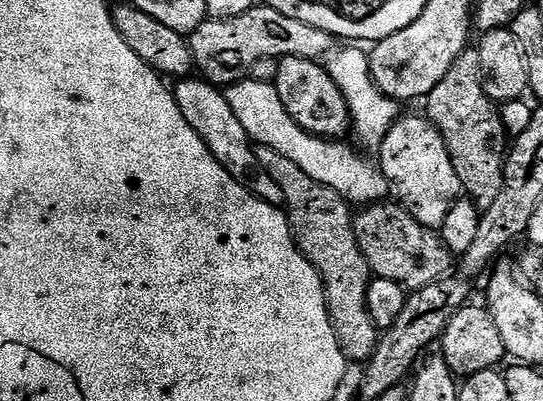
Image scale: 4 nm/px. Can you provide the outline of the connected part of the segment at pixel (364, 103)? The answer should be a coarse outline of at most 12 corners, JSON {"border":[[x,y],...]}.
{"border":[[335,48],[328,75],[348,103],[353,136],[377,150],[398,120],[369,52]]}

